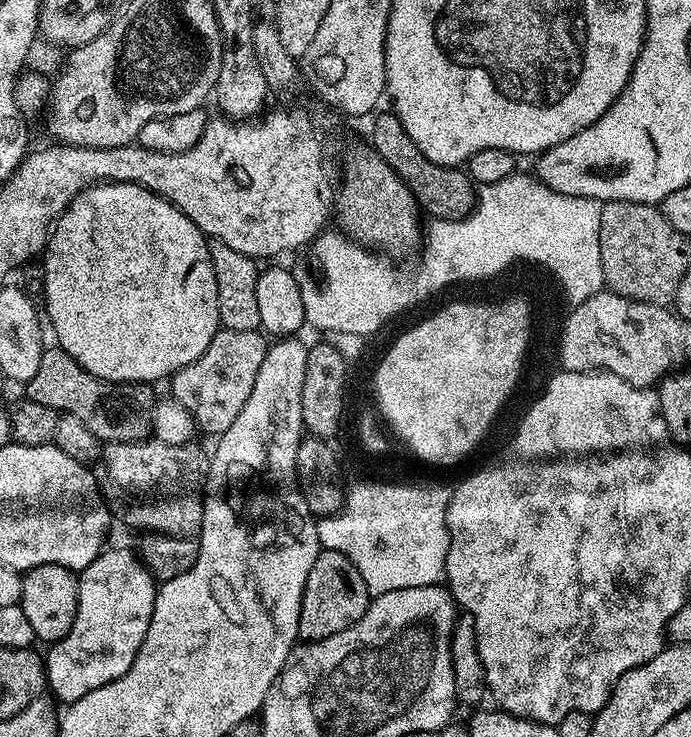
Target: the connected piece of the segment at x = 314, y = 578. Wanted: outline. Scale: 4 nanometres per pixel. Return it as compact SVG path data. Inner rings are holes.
M323 549L318 558L314 558L314 567L306 578L302 610L298 614L300 640L325 640L330 638L330 634L338 634L354 626L354 622L366 614L369 599L366 582L362 582L362 574L358 574L358 566L354 566L346 554L338 554L338 550Z

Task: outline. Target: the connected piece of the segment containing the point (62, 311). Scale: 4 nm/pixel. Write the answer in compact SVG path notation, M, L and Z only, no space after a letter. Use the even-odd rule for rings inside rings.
M101 182L92 185L84 192L79 192L70 202L70 206L56 220L56 226L48 238L48 244L42 253L44 266L44 291L42 301L48 307L48 320L52 323L52 332L56 335L55 343L78 366L82 366L99 380L109 380L112 384L138 384L152 382L148 380L167 381L178 370L190 366L210 346L210 338L219 332L220 315L218 314L218 286L212 269L212 259L208 253L208 240L182 210L178 210L169 200L163 200L158 194L146 190L140 184L126 182Z

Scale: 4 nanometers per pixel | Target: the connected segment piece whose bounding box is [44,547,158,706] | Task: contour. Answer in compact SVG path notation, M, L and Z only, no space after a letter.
M110 548L101 551L100 557L79 573L74 626L46 652L46 684L53 692L51 695L64 706L81 700L90 690L98 690L98 686L106 686L106 682L120 680L122 674L130 670L142 638L146 638L146 630L150 630L157 581L135 551Z

